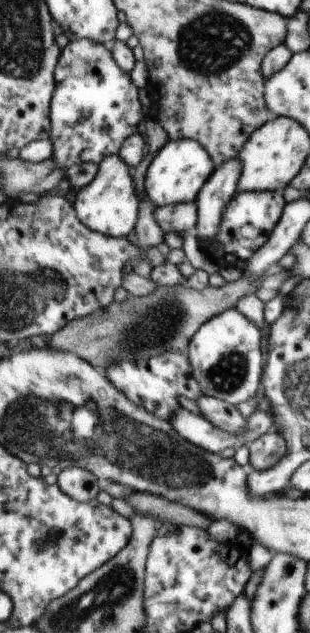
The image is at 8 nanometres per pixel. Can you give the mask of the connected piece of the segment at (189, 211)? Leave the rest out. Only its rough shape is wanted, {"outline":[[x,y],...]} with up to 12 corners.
{"outline":[[193,201],[158,207],[154,218],[165,232],[191,232]]}

